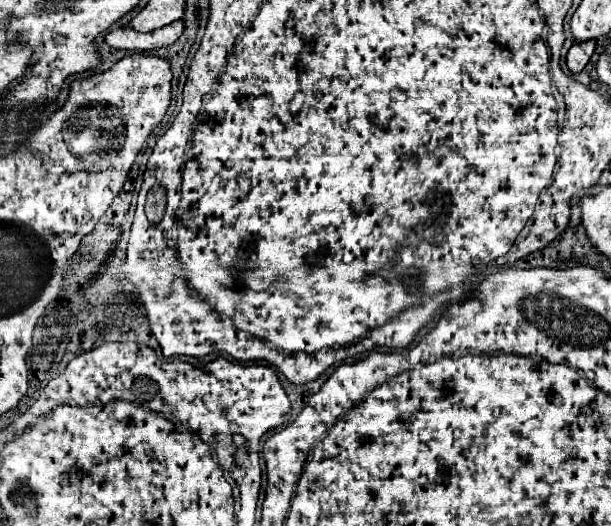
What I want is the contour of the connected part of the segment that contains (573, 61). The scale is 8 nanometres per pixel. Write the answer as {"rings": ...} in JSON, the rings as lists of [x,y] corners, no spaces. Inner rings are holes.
{"rings":[[[587,41],[587,43],[575,43],[569,53],[567,53],[567,67],[571,69],[571,73],[581,73],[585,69],[585,65],[589,63],[591,55],[595,49],[595,41]]]}

